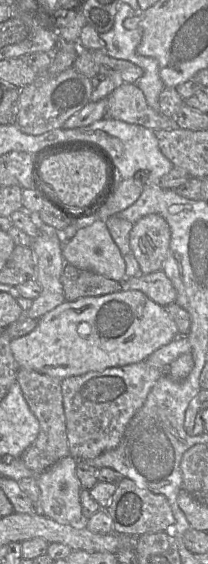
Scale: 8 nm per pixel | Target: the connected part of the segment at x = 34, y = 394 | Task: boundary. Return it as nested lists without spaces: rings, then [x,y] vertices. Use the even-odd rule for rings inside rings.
[[[18,368],[16,381],[22,390],[31,412],[39,421],[37,438],[21,455],[25,466],[38,476],[59,460],[69,455],[66,419],[60,385],[61,380],[31,369]]]

